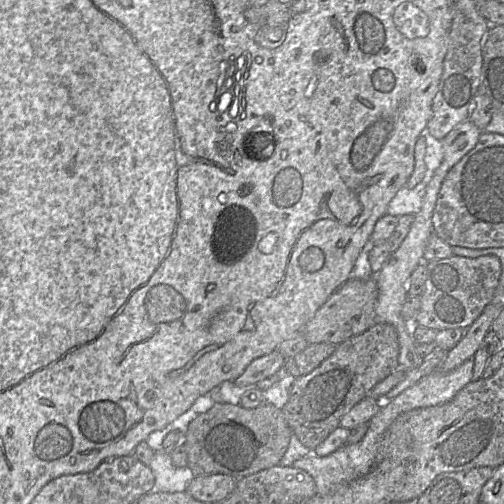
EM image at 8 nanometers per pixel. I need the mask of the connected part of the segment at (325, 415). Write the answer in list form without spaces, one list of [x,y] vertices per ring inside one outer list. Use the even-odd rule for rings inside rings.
[[[376,323],[365,332],[337,345],[335,351],[312,372],[297,377],[289,400],[282,408],[286,421],[300,442],[314,450],[338,426],[342,417],[368,397],[376,384],[399,368],[399,338],[387,323]]]

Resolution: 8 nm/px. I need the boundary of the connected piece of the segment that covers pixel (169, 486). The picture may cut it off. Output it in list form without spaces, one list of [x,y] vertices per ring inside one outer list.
[[[183,414],[169,423],[165,428],[153,431],[145,440],[153,451],[153,456],[148,464],[154,475],[153,491],[156,492],[184,492],[194,475],[188,466],[175,467],[170,454],[162,448],[162,442],[171,431],[186,433],[191,414]]]

